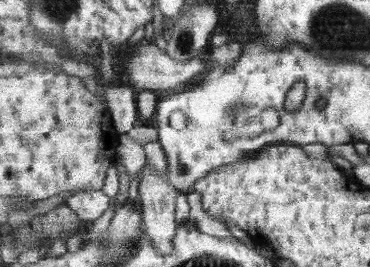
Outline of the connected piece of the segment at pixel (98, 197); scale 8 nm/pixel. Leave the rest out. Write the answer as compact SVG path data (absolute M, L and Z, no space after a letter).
M85 190L73 194L67 199L66 204L77 212L86 226L99 219L111 207L111 197L103 190Z

